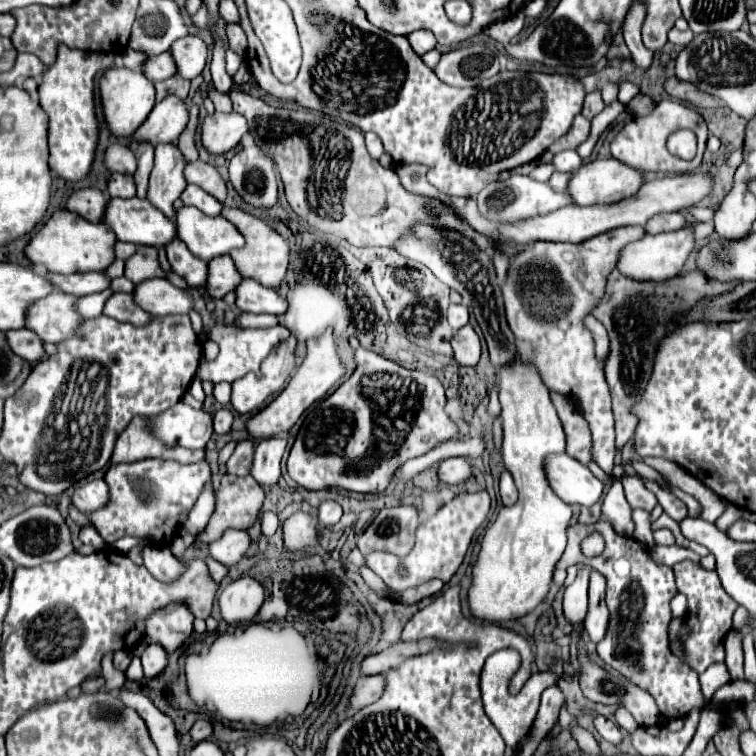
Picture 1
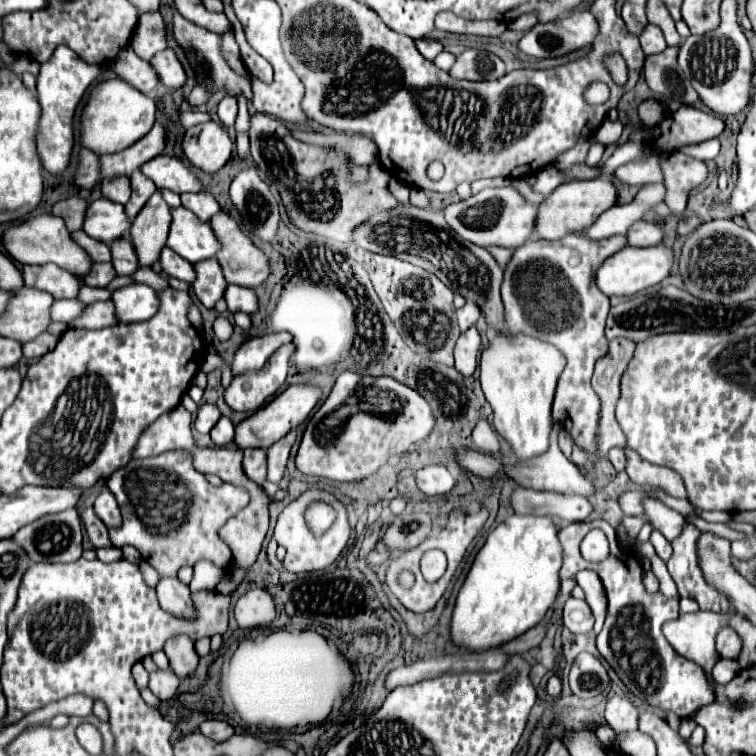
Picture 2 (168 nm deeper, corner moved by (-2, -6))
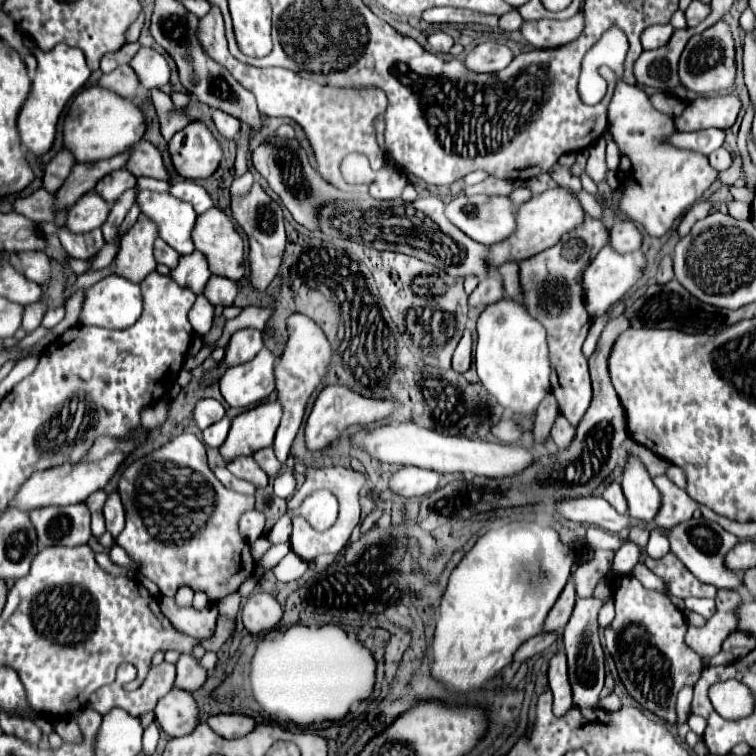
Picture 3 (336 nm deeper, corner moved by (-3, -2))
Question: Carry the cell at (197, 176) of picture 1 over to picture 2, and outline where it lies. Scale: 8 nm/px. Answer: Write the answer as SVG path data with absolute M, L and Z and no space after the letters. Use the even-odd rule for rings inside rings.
M156 155L150 159L150 163L144 163L140 171L156 183L156 187L166 187L174 193L186 193L186 191L202 191L202 183L196 179L196 175L180 163L176 157L168 155Z

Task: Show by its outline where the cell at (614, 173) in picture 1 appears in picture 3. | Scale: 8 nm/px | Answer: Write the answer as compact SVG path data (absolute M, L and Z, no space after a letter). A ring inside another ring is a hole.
M555 187L555 189L545 191L545 193L533 195L517 211L517 231L515 231L515 235L511 235L511 239L505 239L503 243L497 243L495 247L489 247L491 263L495 263L495 267L499 267L501 263L507 263L507 261L519 263L519 261L523 261L523 259L527 259L535 253L549 249L555 243L559 243L559 239L565 233L579 227L583 223L583 217L585 217L585 211L583 211L577 195L573 191L569 191L567 187Z

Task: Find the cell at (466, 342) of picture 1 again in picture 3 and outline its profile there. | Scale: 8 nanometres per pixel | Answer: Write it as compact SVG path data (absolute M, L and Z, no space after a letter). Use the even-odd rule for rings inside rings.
M465 331L457 349L455 349L455 355L453 355L453 369L457 373L465 373L471 367L471 349L473 349L471 331Z

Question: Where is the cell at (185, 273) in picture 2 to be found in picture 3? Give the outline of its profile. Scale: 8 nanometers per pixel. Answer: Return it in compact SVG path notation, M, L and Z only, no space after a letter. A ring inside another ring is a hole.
M157 239L157 243L155 243L155 259L157 259L157 263L165 263L169 269L175 269L177 263L179 263L179 257L181 255L173 247L163 243L163 239Z

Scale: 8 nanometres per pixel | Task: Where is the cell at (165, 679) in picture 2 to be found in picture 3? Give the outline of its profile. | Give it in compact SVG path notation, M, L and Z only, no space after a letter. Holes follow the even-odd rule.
M173 687L155 707L155 719L169 737L181 737L195 729L199 709L189 691Z

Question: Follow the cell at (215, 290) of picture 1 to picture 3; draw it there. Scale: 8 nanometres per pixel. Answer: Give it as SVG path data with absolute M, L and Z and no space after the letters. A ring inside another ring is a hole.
M195 251L191 255L183 255L179 259L179 267L175 267L175 271L171 271L171 277L179 285L189 287L195 295L203 295L207 281L211 279L209 263L207 263L205 255L199 251Z

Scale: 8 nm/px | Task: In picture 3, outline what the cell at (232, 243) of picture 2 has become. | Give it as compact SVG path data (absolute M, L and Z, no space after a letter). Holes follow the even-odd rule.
M211 207L209 211L199 215L199 223L195 225L195 247L197 251L201 251L211 267L213 275L221 275L233 281L241 281L245 275L245 245L241 235L237 233L233 221L217 207Z

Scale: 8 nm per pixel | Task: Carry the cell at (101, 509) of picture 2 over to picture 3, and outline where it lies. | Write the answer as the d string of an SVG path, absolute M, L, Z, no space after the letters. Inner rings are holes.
M117 491L107 495L107 501L103 505L103 515L105 515L107 531L113 537L117 537L125 527L125 511L123 511L123 505L121 505L121 499L119 499Z

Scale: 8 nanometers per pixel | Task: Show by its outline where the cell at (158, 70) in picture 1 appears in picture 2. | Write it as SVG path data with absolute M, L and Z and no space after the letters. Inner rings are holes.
M124 47L116 55L116 59L112 61L112 71L120 79L126 79L126 83L130 83L134 89L142 91L144 95L156 91L156 87L158 87L158 75L150 67L150 63L140 59L138 55L134 55L134 51L130 47Z

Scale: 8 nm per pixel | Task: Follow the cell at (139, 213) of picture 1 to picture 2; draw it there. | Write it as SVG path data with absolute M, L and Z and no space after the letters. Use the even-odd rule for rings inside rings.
M96 199L88 205L82 231L98 241L110 243L122 237L130 225L132 221L126 217L122 205L108 199Z

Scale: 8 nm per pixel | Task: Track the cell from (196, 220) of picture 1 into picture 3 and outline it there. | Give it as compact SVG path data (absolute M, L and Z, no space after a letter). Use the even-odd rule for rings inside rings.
M139 193L141 213L149 215L159 225L159 235L165 243L169 243L181 255L193 253L195 243L191 239L191 231L197 221L197 213L191 203L175 199L169 193Z

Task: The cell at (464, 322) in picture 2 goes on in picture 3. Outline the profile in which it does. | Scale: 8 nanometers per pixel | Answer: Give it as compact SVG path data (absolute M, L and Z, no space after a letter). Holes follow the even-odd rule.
M501 277L481 279L477 289L469 295L469 307L487 307L501 301Z

